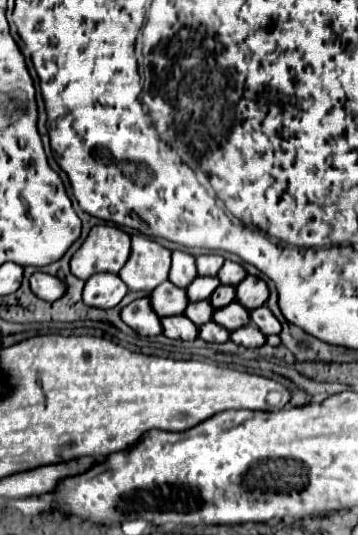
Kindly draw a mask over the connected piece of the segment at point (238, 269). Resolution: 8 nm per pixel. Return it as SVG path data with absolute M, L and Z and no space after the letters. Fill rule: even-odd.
M230 260L224 262L224 266L220 268L220 274L218 274L222 284L232 284L232 286L236 286L240 280L244 280L244 276L246 276L244 268L236 262L230 262Z

